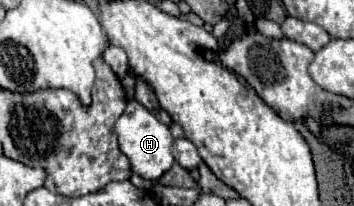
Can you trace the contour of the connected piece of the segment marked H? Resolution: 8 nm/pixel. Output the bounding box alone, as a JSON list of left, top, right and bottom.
[115,98,175,180]

